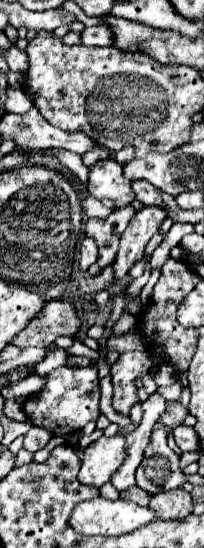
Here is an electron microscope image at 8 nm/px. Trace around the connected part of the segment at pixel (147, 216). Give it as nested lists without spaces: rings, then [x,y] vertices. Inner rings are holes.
[[[143,206],[135,212],[133,220],[121,234],[119,252],[115,258],[115,278],[123,278],[129,268],[143,258],[143,250],[153,234],[159,232],[163,220],[167,218],[167,210],[159,206]]]

